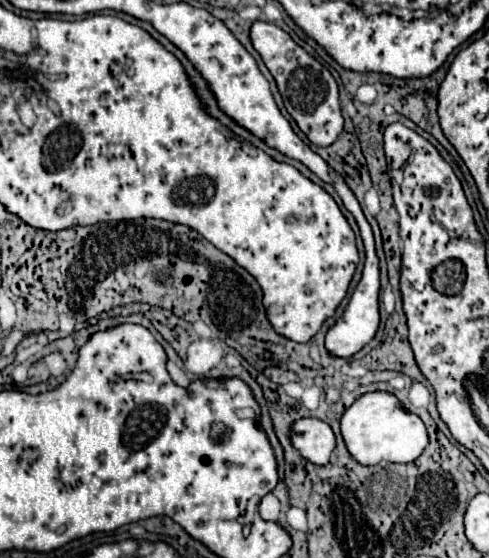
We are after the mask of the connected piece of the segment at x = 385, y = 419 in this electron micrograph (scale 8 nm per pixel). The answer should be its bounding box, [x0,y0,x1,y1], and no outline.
[340,392,428,466]

